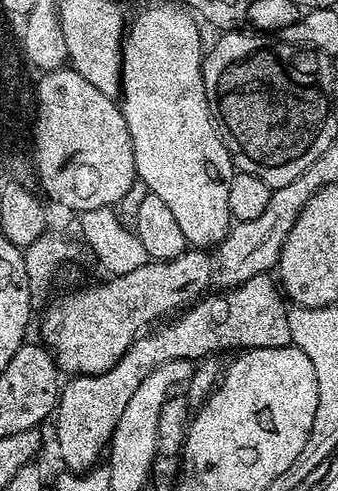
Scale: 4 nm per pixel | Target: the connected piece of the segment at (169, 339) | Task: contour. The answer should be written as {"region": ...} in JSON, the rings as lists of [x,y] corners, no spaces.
{"region":[[[269,273],[244,280],[241,286],[222,293],[226,295],[209,294],[199,297],[188,309],[170,320],[175,322],[167,321],[162,324],[167,326],[159,325],[154,328],[159,330],[151,329],[135,338],[128,352],[124,352],[121,360],[108,372],[79,374],[71,377],[67,386],[65,383],[61,387],[52,423],[55,426],[54,442],[67,471],[85,472],[95,469],[103,461],[128,400],[158,365],[181,358],[201,360],[218,356],[223,353],[221,350],[245,352],[291,345],[288,302],[279,283]]]}

